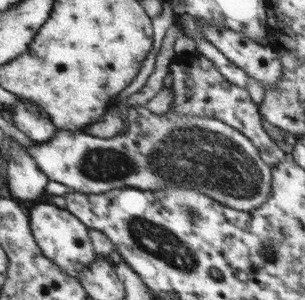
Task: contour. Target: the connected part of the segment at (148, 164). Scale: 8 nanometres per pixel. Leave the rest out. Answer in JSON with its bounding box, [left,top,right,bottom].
[24,105,274,212]

